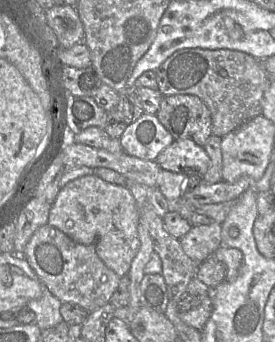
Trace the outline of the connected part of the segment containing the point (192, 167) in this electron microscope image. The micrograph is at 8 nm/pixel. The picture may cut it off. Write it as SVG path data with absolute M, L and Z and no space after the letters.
M175 140L157 156L155 161L164 170L187 176L203 176L211 166L204 147L192 140Z

